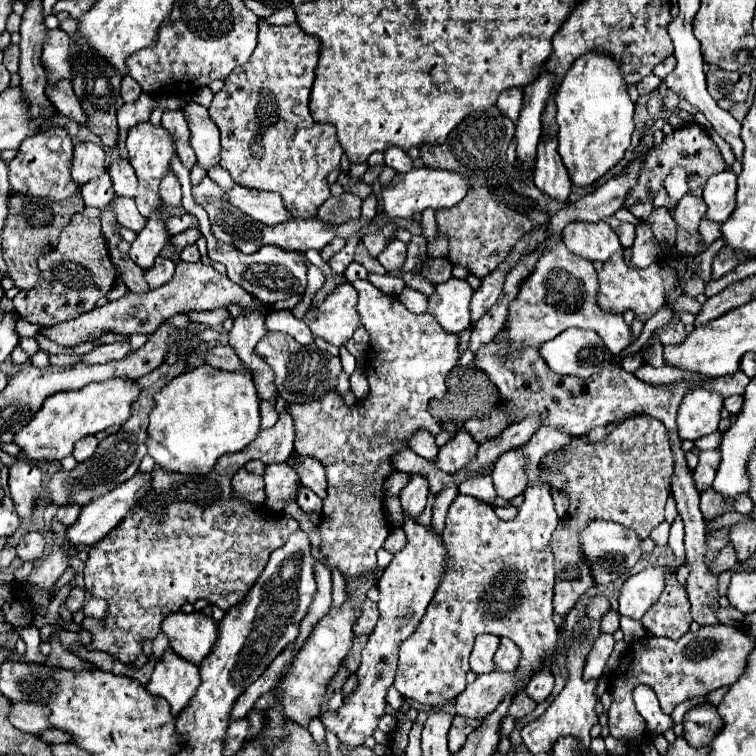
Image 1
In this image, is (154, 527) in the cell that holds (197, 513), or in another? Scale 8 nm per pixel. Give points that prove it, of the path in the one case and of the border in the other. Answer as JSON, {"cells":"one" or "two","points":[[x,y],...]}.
{"cells":"one","points":[[175,508]]}

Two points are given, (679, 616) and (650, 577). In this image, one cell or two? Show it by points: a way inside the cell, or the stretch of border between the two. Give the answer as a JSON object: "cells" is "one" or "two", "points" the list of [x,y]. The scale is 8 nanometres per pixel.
{"cells":"two","points":[[641,621],[647,610],[661,597],[666,586],[666,579],[670,573]]}

